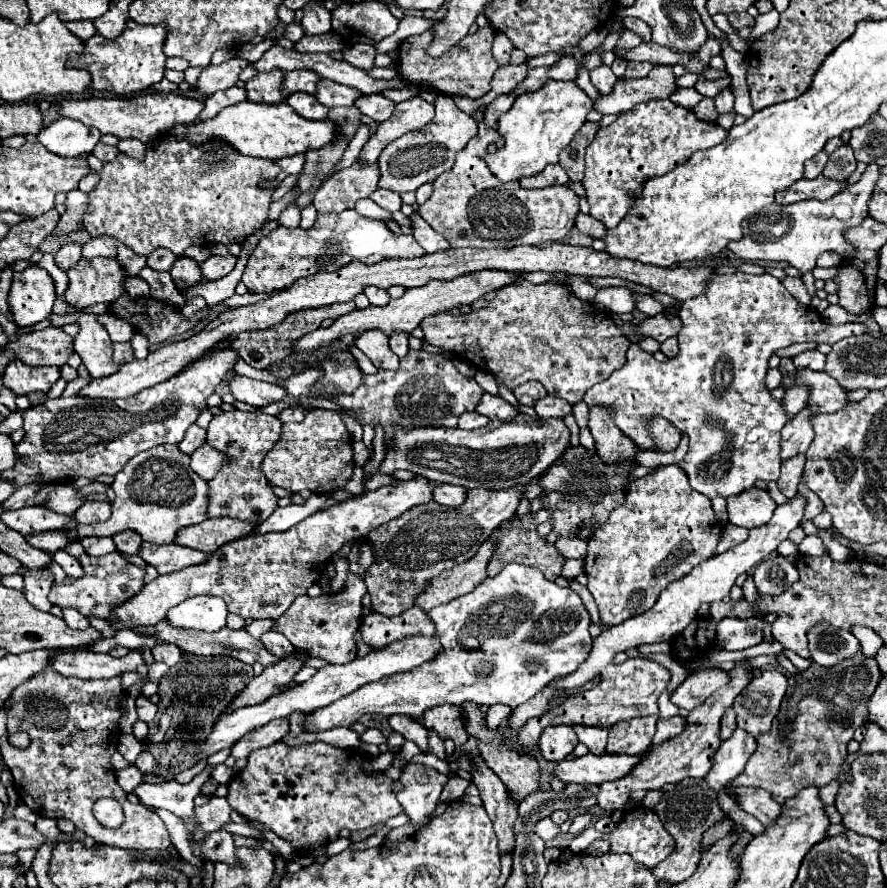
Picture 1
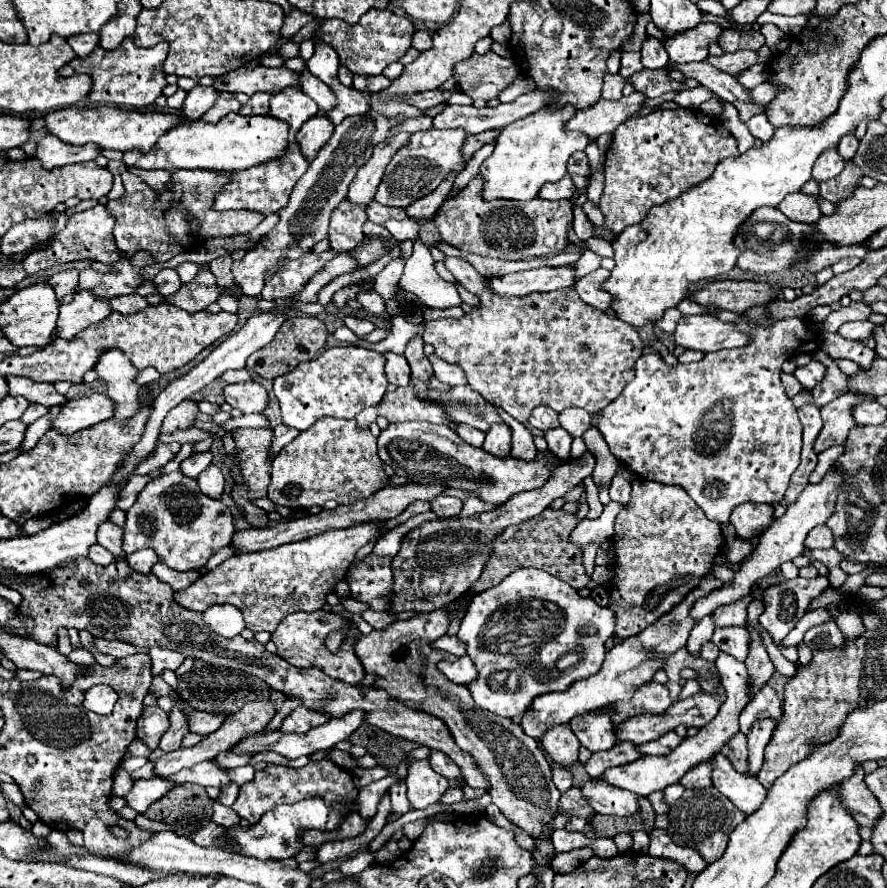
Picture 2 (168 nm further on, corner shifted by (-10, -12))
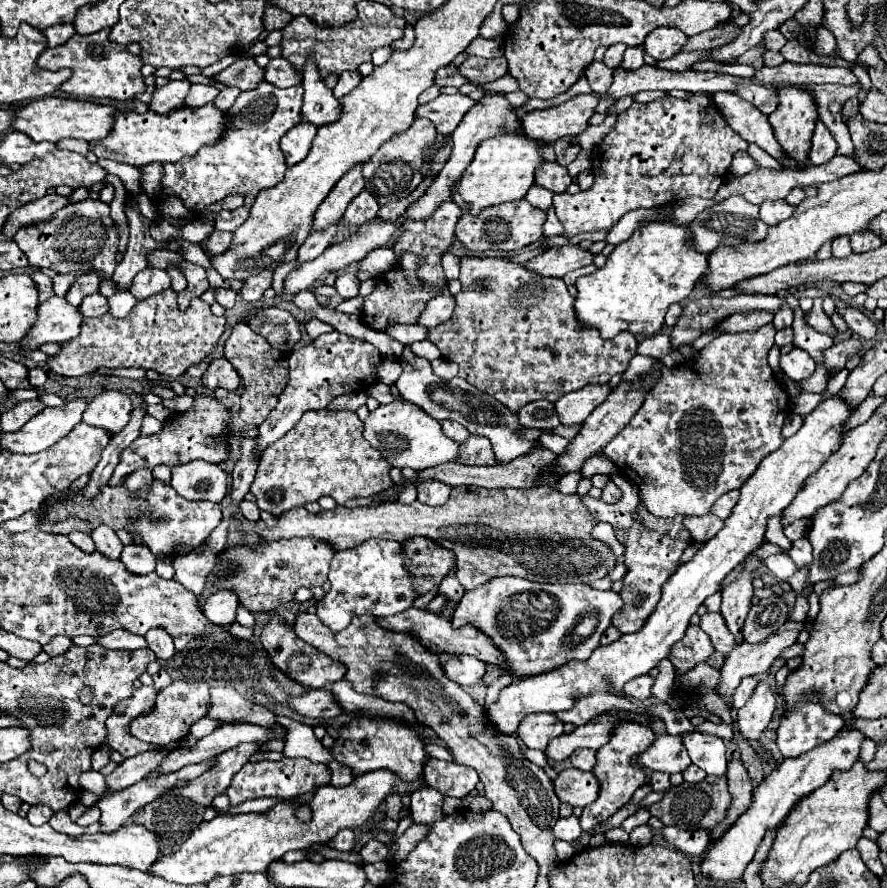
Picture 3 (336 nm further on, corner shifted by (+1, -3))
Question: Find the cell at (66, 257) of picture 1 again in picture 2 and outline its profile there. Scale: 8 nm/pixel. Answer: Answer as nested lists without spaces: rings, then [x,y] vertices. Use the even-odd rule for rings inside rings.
[[[67,269],[67,271],[61,271],[57,275],[51,275],[49,285],[55,289],[57,299],[63,299],[65,295],[71,295],[77,291],[77,283],[79,283],[77,279],[79,279],[79,271]]]

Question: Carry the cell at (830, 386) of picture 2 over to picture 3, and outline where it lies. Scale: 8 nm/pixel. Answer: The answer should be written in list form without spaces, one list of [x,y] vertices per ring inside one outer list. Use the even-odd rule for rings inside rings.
[[[848,338],[848,340],[842,340],[842,342],[836,342],[832,348],[828,348],[824,352],[824,364],[830,370],[842,370],[846,360],[854,354],[858,354],[862,348],[862,342],[856,340],[856,338]]]

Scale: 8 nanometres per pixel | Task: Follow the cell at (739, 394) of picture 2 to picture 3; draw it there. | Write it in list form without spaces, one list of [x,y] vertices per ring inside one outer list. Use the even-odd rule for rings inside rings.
[[[768,324],[768,326],[762,326],[760,330],[756,332],[748,332],[748,334],[722,334],[718,338],[714,338],[706,348],[700,350],[700,358],[698,360],[686,360],[684,364],[676,366],[676,368],[666,368],[662,362],[658,362],[656,358],[650,358],[650,356],[640,356],[636,354],[632,360],[630,360],[630,366],[628,370],[622,374],[622,380],[624,382],[630,382],[634,378],[642,378],[650,372],[656,372],[660,370],[660,380],[656,382],[656,386],[646,394],[646,400],[642,404],[642,408],[634,414],[634,418],[630,420],[630,424],[616,436],[612,438],[612,442],[608,442],[604,446],[604,454],[618,466],[618,470],[628,478],[632,480],[634,484],[638,484],[640,488],[640,502],[644,504],[644,508],[654,514],[656,518],[674,518],[678,514],[682,516],[702,516],[702,514],[708,514],[710,512],[710,506],[726,492],[730,490],[738,490],[758,468],[758,464],[770,454],[774,452],[780,444],[782,444],[782,436],[780,436],[780,430],[782,430],[782,424],[786,420],[786,416],[790,414],[790,396],[782,390],[782,386],[778,384],[772,368],[768,366],[766,362],[766,356],[768,356],[768,350],[774,346],[774,326]]]

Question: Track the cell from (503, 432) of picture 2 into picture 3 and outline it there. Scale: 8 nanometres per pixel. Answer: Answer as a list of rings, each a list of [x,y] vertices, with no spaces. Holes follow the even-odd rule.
[[[470,436],[464,444],[460,444],[460,452],[456,456],[458,464],[468,466],[492,466],[496,458],[492,456],[492,446],[482,436]]]

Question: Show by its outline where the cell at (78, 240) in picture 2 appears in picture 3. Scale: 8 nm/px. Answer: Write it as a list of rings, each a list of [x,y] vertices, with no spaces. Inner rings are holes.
[[[82,200],[68,204],[50,222],[38,222],[16,232],[16,244],[30,260],[32,268],[50,268],[56,274],[96,272],[100,280],[110,280],[116,268],[118,230],[110,218],[110,208],[102,200]]]

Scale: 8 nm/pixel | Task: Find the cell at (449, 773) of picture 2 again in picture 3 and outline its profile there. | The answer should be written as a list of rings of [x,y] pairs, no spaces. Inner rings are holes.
[[[428,758],[428,764],[424,766],[424,780],[430,788],[444,796],[464,798],[476,788],[478,774],[462,764]]]

